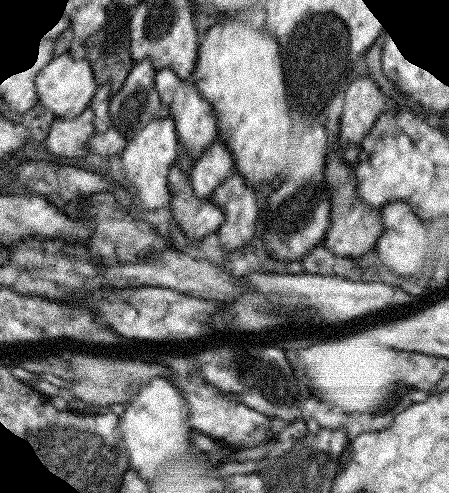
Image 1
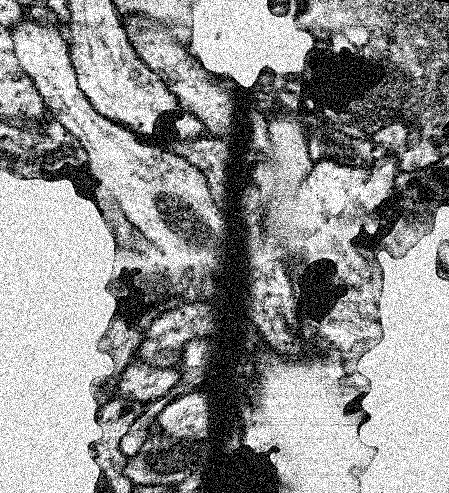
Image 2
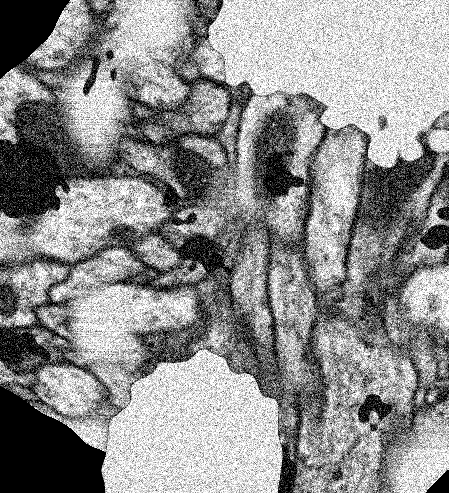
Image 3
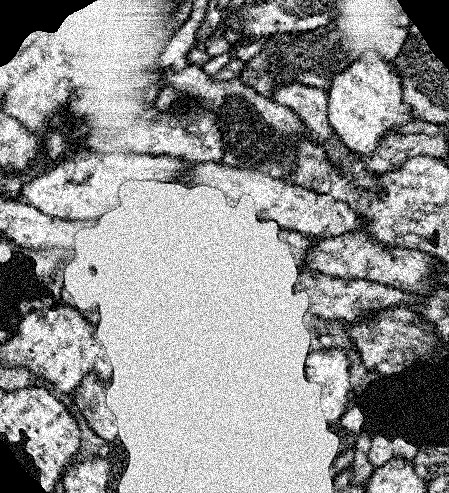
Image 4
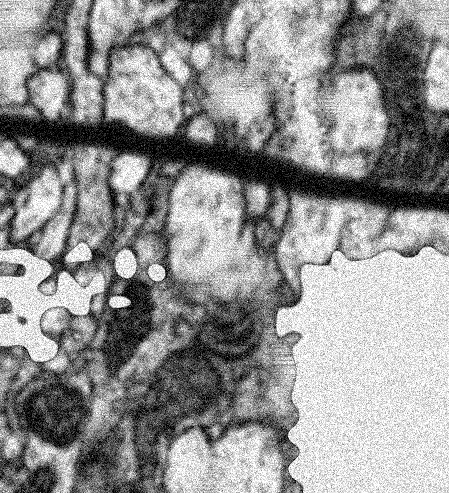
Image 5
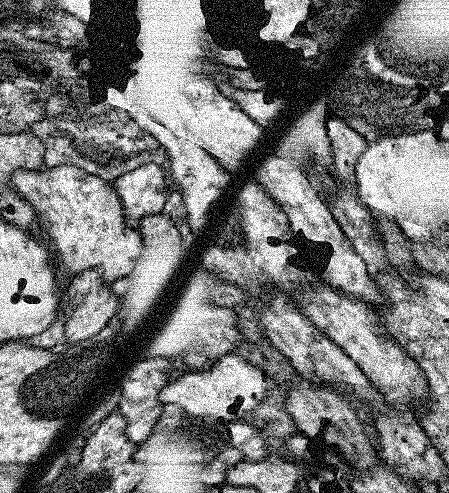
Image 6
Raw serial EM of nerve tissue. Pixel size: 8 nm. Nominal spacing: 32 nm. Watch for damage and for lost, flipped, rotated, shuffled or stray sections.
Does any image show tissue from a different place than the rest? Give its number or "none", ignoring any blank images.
5

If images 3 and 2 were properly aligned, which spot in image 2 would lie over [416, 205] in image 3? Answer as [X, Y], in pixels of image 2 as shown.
[265, 154]

